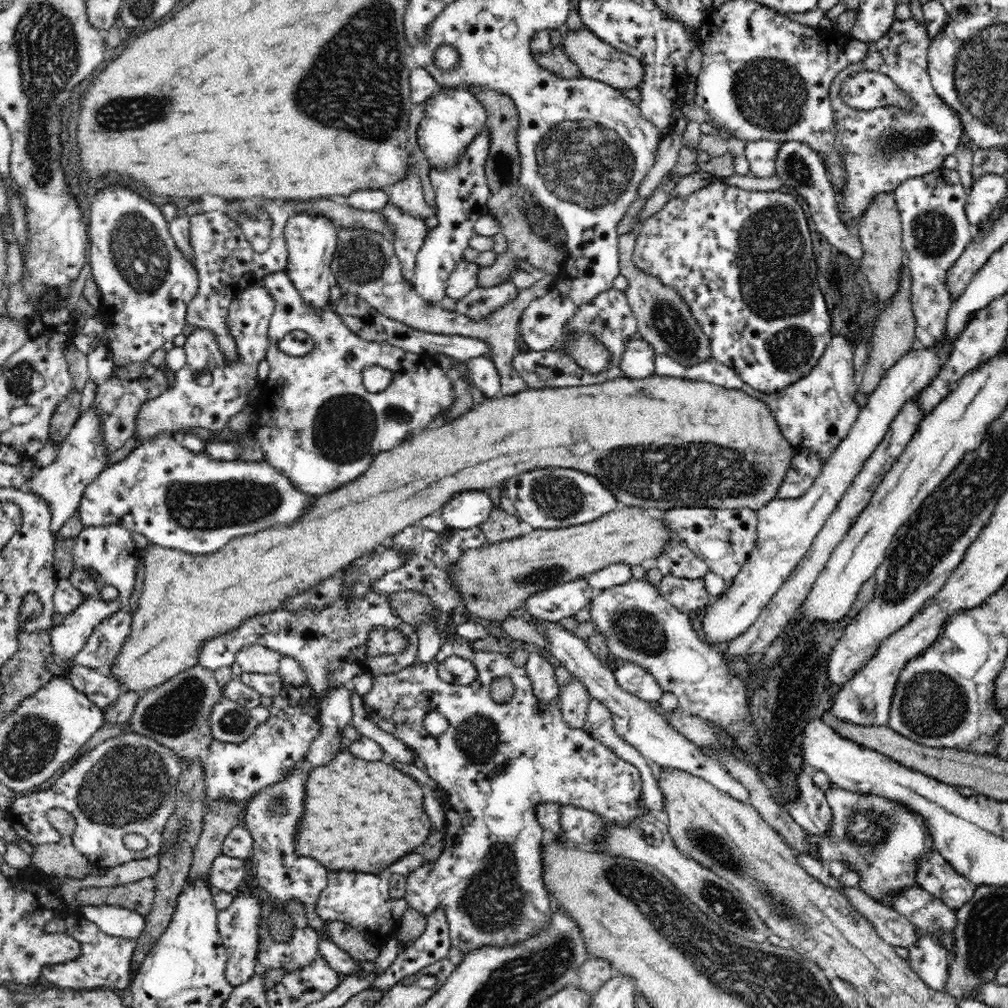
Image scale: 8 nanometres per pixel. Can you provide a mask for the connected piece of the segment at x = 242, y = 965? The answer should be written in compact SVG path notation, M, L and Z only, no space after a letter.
M251 895L236 896L225 910L217 912L217 928L227 951L226 979L233 986L240 986L258 971L258 945L262 905L260 898Z

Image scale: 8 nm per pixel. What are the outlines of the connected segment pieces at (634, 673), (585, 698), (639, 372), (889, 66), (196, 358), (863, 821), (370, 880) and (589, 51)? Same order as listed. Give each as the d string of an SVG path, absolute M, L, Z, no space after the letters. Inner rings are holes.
M627 662L624 666L615 669L613 673L616 683L622 690L638 696L641 700L653 703L659 701L664 694L656 678L645 672L644 668L640 668L640 665Z
M571 674L570 680L565 685L560 685L558 696L564 722L583 729L587 719L588 704L594 700L588 693L587 686L582 685L582 681Z
M640 337L630 338L622 352L622 376L643 379L655 374L655 354L651 344Z
M912 16L908 20L894 19L888 32L889 34L880 40L866 43L864 58L860 62L850 63L833 79L829 87L828 100L833 110L833 138L837 144L837 152L841 154L841 170L845 174L836 194L838 197L837 209L841 224L844 224L845 228L848 228L848 232L852 234L858 230L858 222L871 208L870 204L874 198L878 197L878 194L890 193L904 181L924 176L942 167L944 159L955 154L956 147L964 134L961 118L944 102L943 98L939 97L939 94L936 94L935 87L928 75L928 53L931 38L925 24L920 25ZM863 71L880 72L888 76L914 101L914 108L910 112L904 112L895 106L882 106L874 108L872 111L858 111L850 108L840 97L842 83Z
M261 285L242 288L232 299L226 325L238 347L236 360L227 360L209 330L189 328L182 346L186 351L187 363L171 375L173 382L170 388L144 404L134 430L137 445L154 438L158 432L168 432L168 435L174 436L180 430L188 433L193 428L215 432L224 430L230 418L248 405L250 391L261 384L257 368L265 358L265 348L268 347L267 335L272 312L272 296Z
M834 785L827 786L823 793L832 809L832 824L827 833L811 841L812 846L817 847L817 859L825 865L831 860L840 860L845 868L857 872L860 889L882 905L888 905L889 897L918 887L913 876L915 862L926 851L934 850L920 816L884 797L850 793Z
M408 854L382 870L378 874L368 872L330 872L327 873L327 886L321 891L317 900L316 914L325 922L344 922L357 932L366 936L373 945L384 944L394 930L398 930L398 920L401 920L405 910L409 908L408 902L394 900L389 896L389 880L394 873L407 876L419 869L425 863L420 854Z
M583 24L579 30L566 30L566 38L562 42L562 47L580 69L582 77L600 82L608 83L610 86L622 91L627 88L638 88L644 82L644 67L633 56L619 51L616 47L600 40L596 34L589 32Z

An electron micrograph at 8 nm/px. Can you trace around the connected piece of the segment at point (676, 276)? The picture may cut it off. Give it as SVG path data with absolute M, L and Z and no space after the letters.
M716 181L688 196L671 198L658 213L642 220L632 252L632 262L636 268L640 269L640 272L656 277L660 284L667 288L676 289L677 296L680 296L684 304L688 306L689 312L709 338L711 356L727 367L733 368L746 384L756 390L766 391L768 394L780 391L799 381L800 378L806 377L815 368L833 337L830 331L832 321L828 315L827 299L824 298L823 291L818 288L817 266L814 262L808 222L800 206L790 196L790 192L742 190L724 181Z

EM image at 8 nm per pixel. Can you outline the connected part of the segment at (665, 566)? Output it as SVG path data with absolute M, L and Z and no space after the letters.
M669 540L669 548L657 558L657 569L663 576L672 575L678 578L702 579L709 571L706 565L681 540Z

